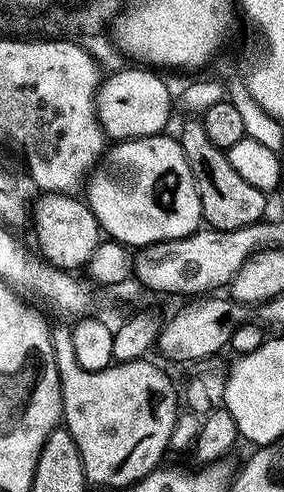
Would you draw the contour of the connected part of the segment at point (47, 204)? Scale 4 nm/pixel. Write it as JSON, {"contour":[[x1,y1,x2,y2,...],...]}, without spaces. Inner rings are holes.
{"contour":[[42,193,39,198,32,205,32,221,38,224,34,229,38,236,37,252,57,269,78,271,81,265,82,268,89,266,92,251,96,251,98,242,104,237,90,206,81,196,69,193]]}

